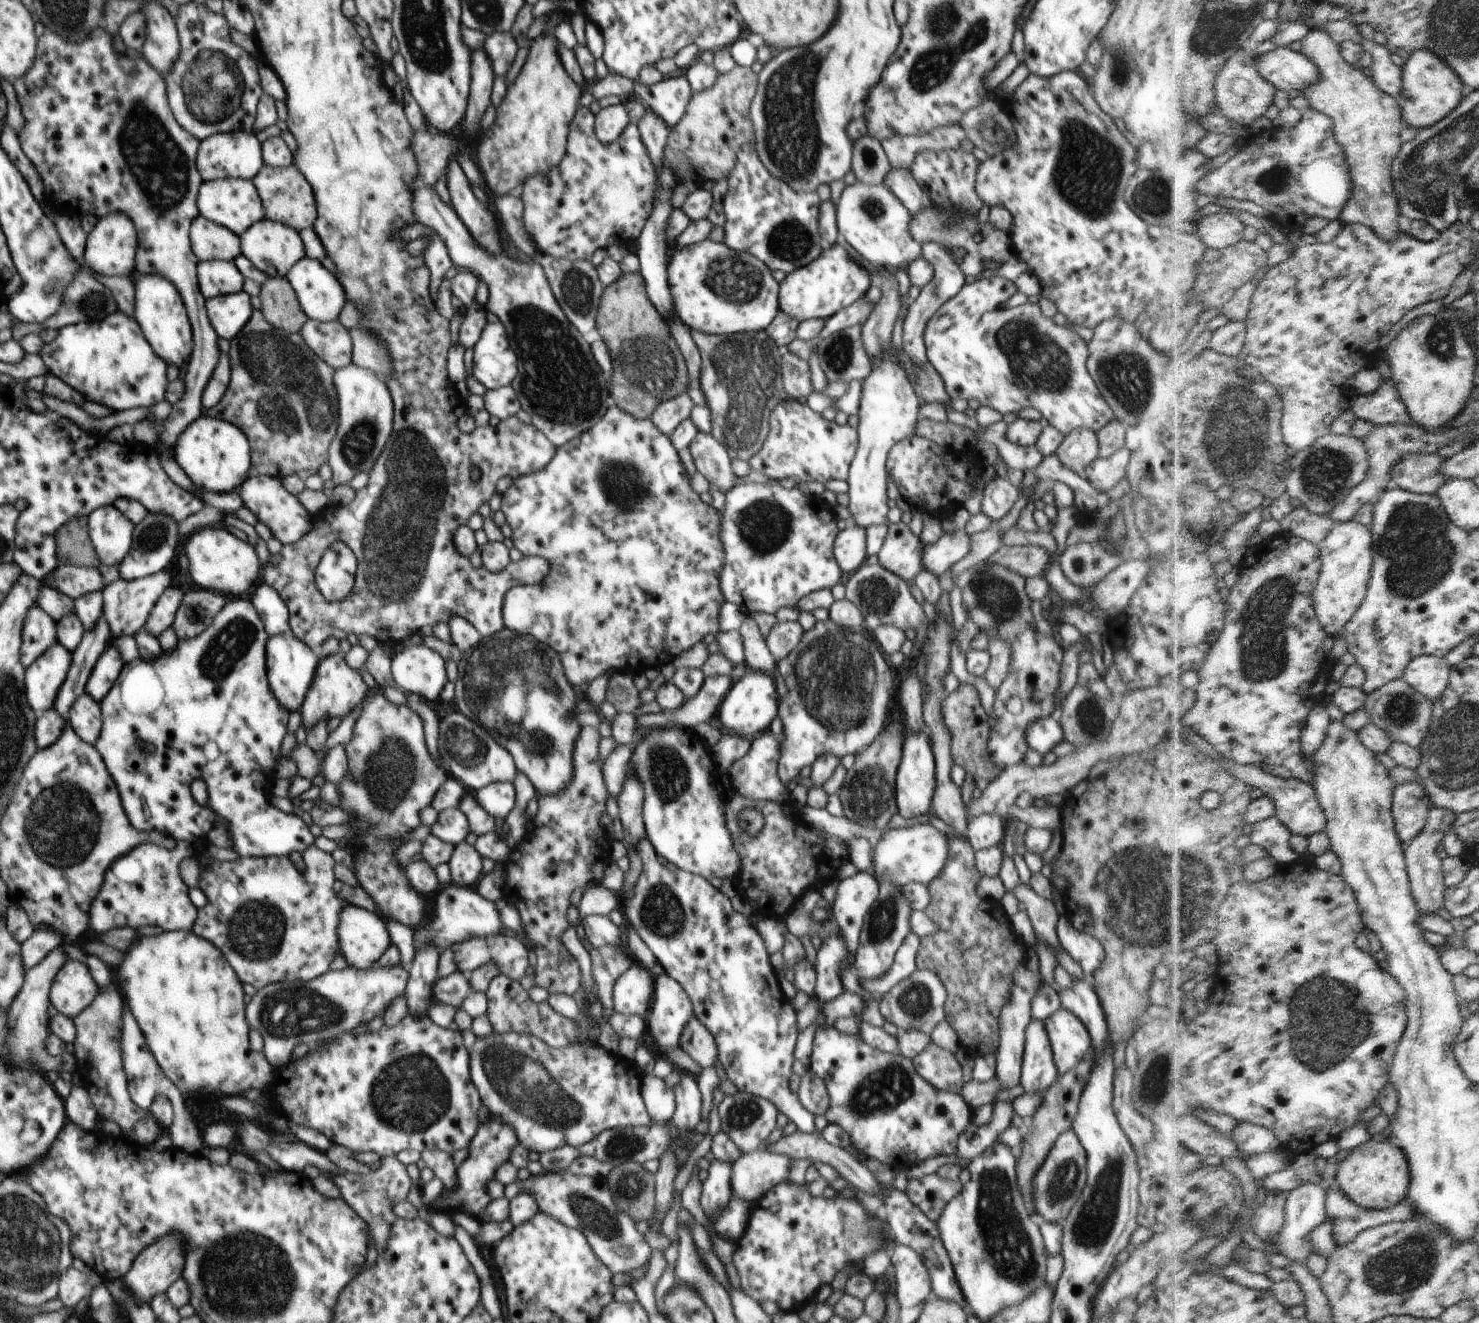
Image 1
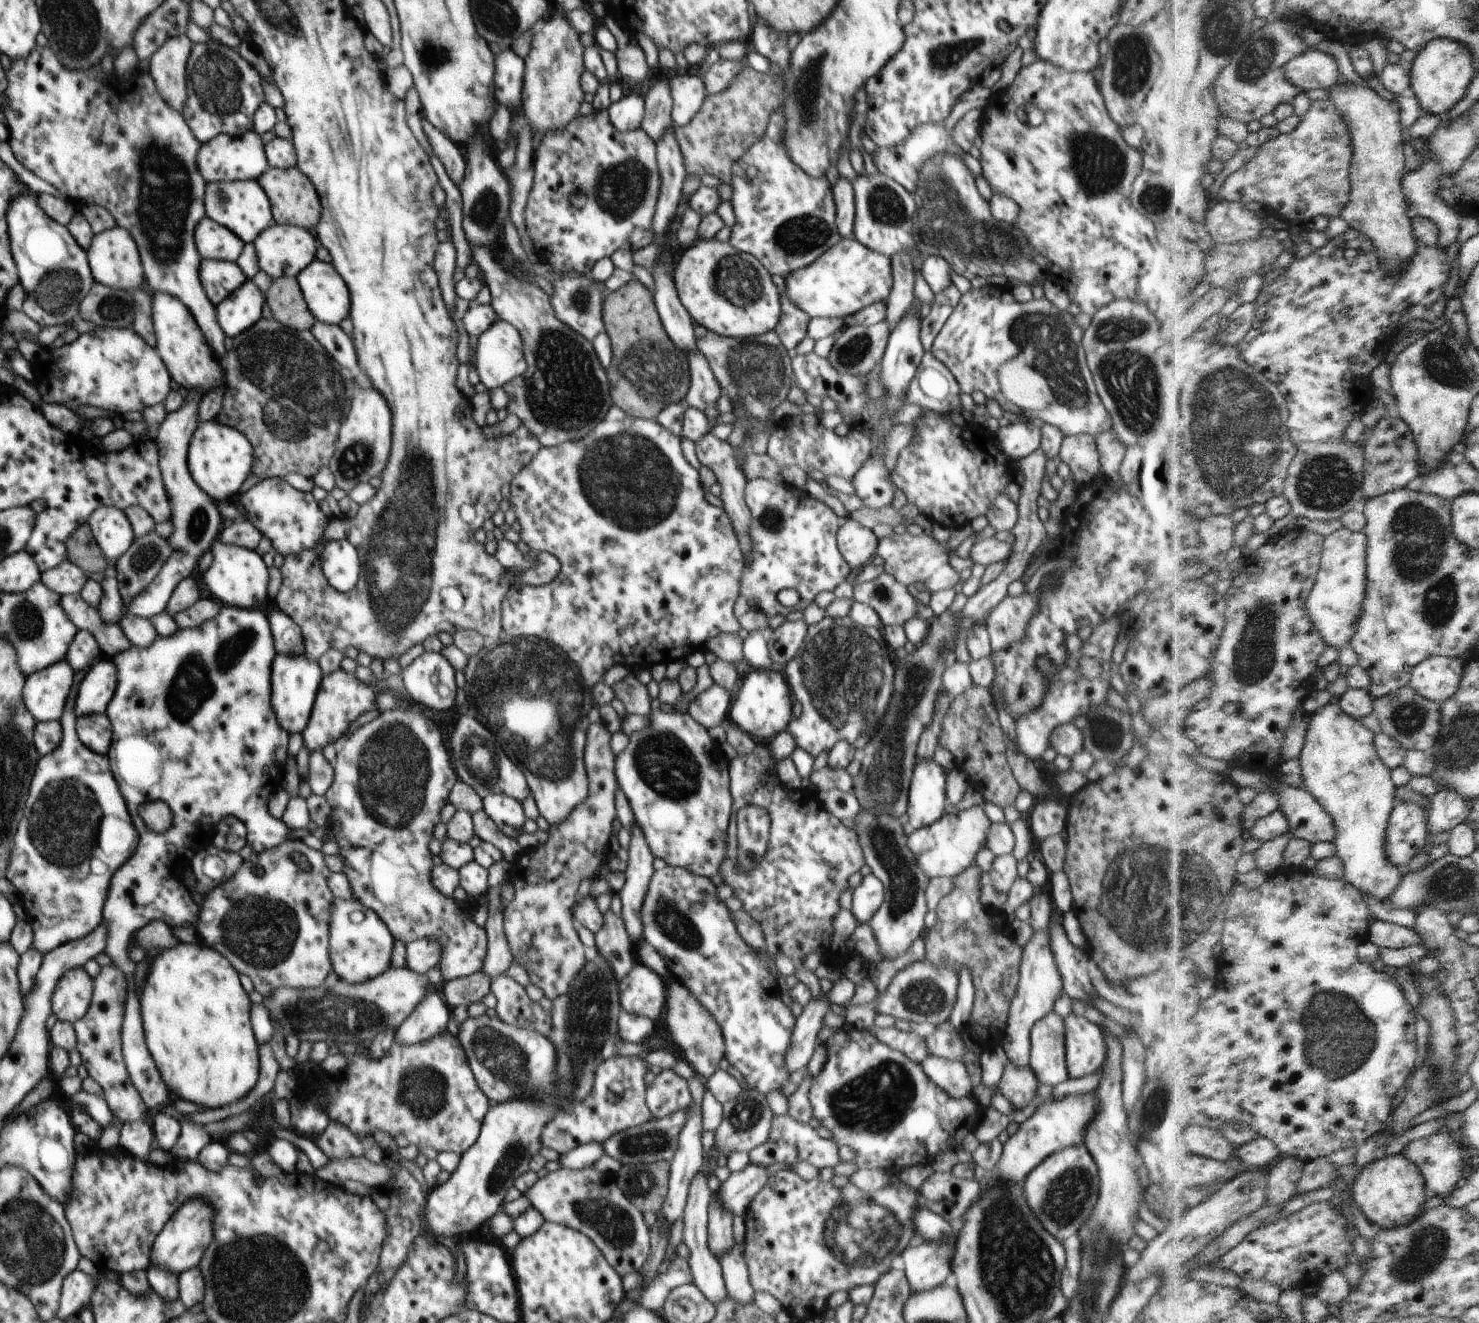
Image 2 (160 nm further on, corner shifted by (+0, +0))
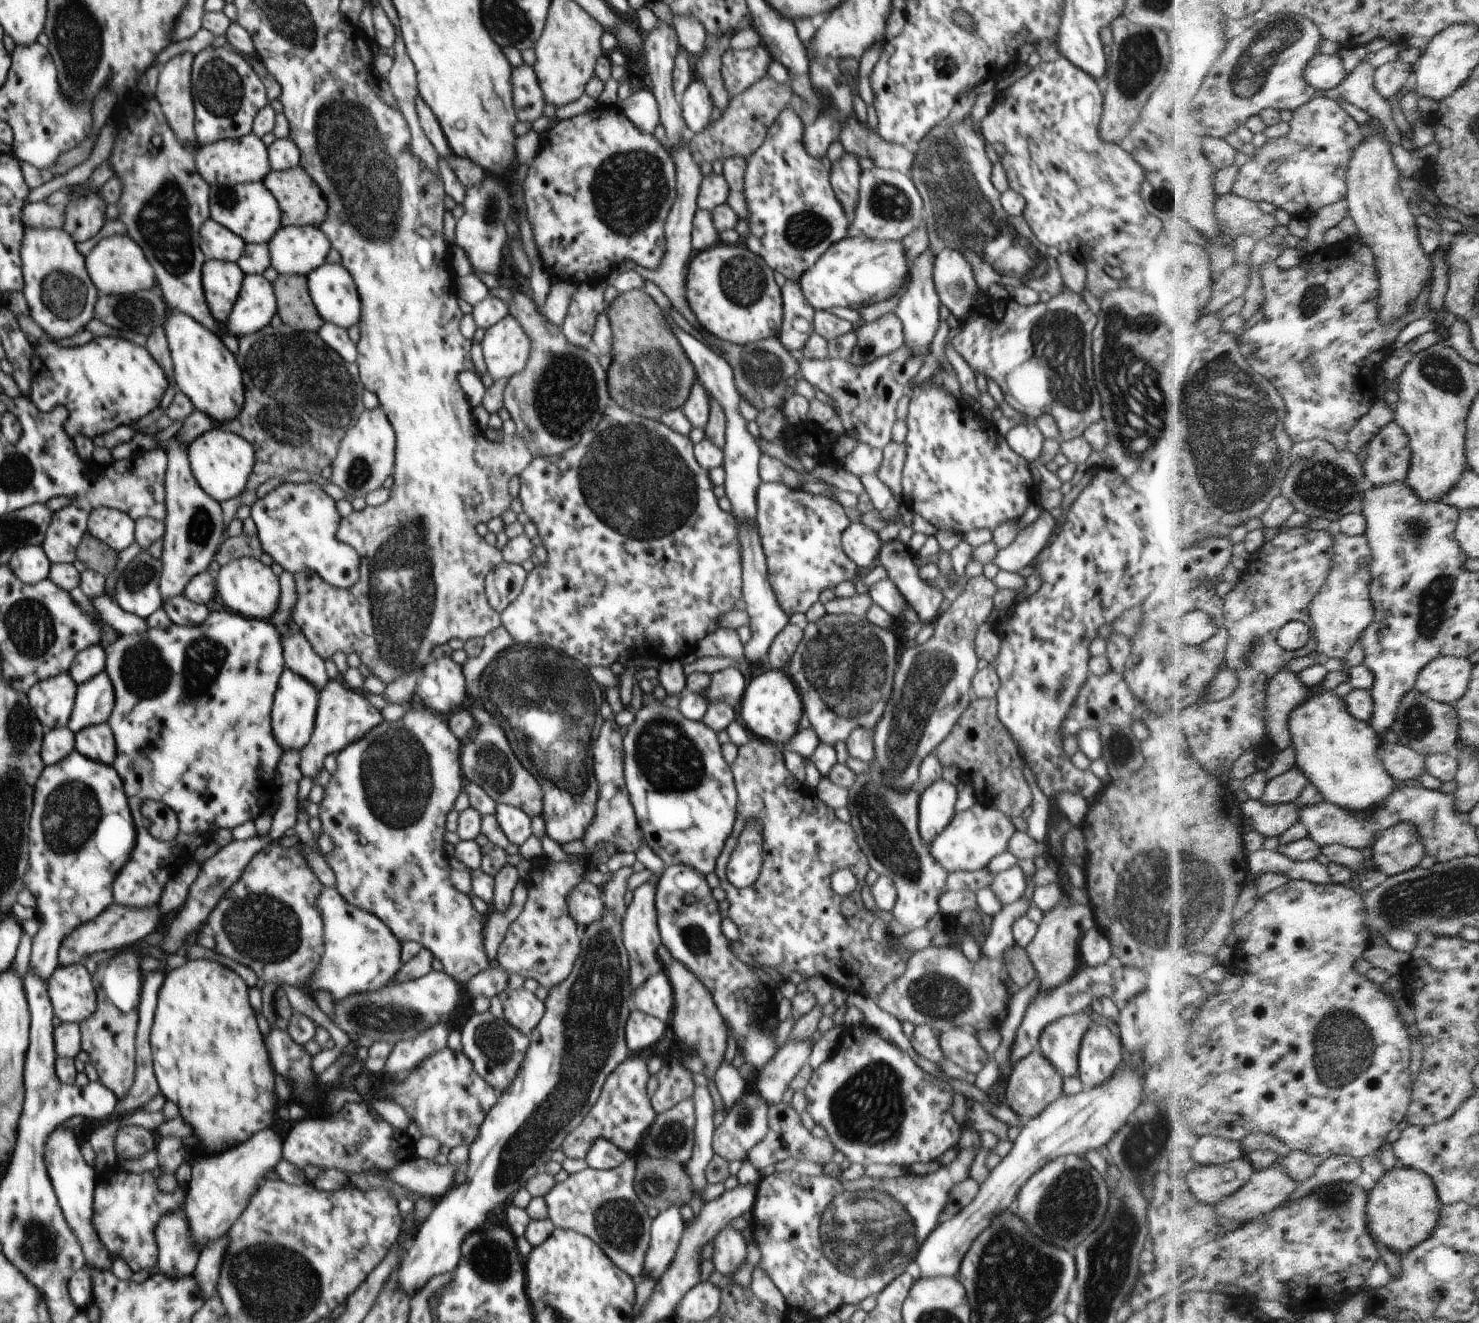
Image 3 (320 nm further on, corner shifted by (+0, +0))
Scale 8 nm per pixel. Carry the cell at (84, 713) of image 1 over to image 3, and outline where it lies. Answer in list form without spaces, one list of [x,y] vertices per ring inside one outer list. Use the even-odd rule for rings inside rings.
[[[108,724],[86,727],[74,735],[75,750],[87,759],[113,766],[117,755],[115,736]]]

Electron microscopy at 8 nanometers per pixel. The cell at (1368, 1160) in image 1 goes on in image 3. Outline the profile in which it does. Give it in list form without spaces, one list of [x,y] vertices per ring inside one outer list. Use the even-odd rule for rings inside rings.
[[[1406,1166],[1390,1170],[1377,1183],[1369,1199],[1371,1230],[1390,1250],[1402,1255],[1411,1253],[1434,1236],[1445,1208],[1433,1176]]]

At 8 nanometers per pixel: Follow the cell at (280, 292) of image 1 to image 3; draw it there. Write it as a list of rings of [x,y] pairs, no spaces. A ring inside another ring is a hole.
[[[279,274],[272,283],[282,322],[297,331],[318,332],[325,321],[312,302],[307,276]]]

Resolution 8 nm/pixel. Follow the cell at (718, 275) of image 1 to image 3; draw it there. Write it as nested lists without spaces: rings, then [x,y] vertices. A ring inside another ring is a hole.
[[[743,242],[729,245],[720,243],[709,249],[695,252],[687,266],[685,297],[699,325],[712,336],[735,345],[747,345],[770,337],[778,337],[783,323],[781,288],[774,281],[774,271],[760,256],[752,254]]]

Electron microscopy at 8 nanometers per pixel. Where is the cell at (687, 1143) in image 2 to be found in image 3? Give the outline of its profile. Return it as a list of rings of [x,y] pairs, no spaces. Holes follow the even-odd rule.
[[[680,1207],[663,1210],[651,1224],[651,1241],[645,1256],[643,1272],[658,1282],[668,1270],[678,1248],[688,1212]]]

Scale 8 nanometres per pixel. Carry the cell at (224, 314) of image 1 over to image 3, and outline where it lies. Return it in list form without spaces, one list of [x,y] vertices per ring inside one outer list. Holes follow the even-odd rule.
[[[263,274],[245,275],[240,294],[225,324],[234,336],[240,338],[270,325],[276,313],[273,283]]]

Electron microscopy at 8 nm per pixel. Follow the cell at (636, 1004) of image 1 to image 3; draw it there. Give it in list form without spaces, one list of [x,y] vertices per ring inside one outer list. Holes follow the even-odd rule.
[[[665,972],[648,977],[640,988],[632,990],[638,1009],[655,1016],[659,1021],[671,1022],[674,1010],[674,993]]]

